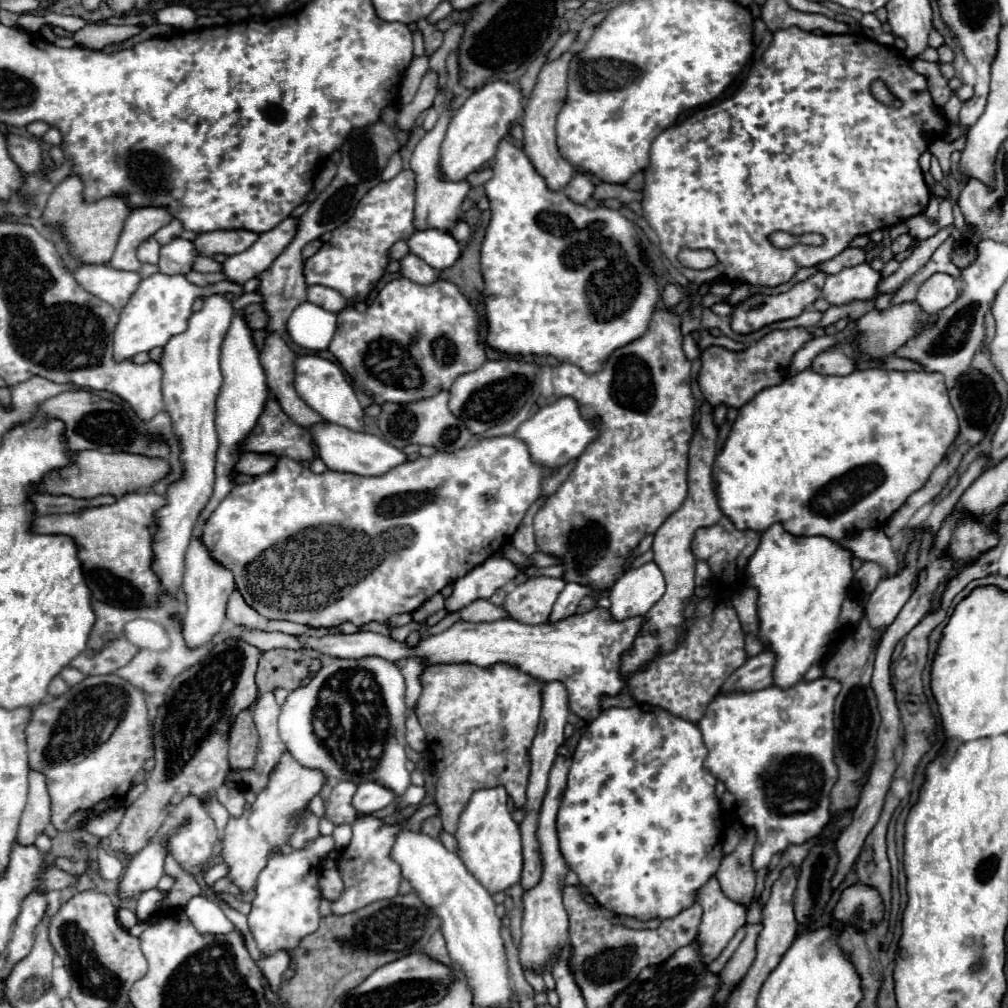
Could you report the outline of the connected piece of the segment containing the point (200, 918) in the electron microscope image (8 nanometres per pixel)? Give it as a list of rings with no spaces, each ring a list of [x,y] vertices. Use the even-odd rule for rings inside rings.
[[[203,894],[193,896],[185,904],[185,912],[191,918],[191,922],[195,924],[195,928],[199,930],[199,934],[203,934],[203,936],[209,936],[209,934],[229,934],[229,932],[237,930],[227,920],[227,916],[219,908],[219,904],[213,902],[213,900],[209,900]]]

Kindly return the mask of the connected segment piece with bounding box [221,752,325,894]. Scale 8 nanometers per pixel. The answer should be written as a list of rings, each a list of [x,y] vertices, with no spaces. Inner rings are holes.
[[[283,754],[275,774],[269,784],[257,794],[257,800],[245,810],[241,816],[229,816],[229,822],[223,830],[221,838],[221,864],[227,866],[227,878],[239,888],[241,894],[247,894],[255,886],[255,878],[267,862],[267,854],[273,848],[279,848],[295,830],[295,812],[305,810],[307,802],[319,794],[325,778],[319,770],[307,770],[291,758],[291,754]]]

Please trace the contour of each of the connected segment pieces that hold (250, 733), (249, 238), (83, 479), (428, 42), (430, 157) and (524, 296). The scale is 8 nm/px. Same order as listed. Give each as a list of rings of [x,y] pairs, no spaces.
[[[253,706],[247,714],[239,714],[235,728],[229,734],[229,764],[231,768],[253,768],[259,752],[259,734],[253,724]]]
[[[215,230],[199,234],[193,244],[201,256],[215,256],[215,254],[231,256],[247,250],[257,238],[259,234],[249,230]]]
[[[69,450],[67,454],[71,460],[69,466],[45,474],[41,482],[33,486],[35,492],[65,494],[71,498],[85,498],[85,500],[101,496],[101,494],[113,494],[115,498],[119,498],[133,488],[141,488],[141,486],[151,488],[155,482],[159,482],[169,472],[169,464],[165,460],[147,458],[141,454],[129,454],[129,452],[103,454],[99,450],[81,450],[81,452]]]
[[[419,20],[417,28],[423,34],[423,42],[425,42],[425,56],[431,56],[443,42],[443,32],[437,30],[435,24],[429,24],[427,20]]]
[[[445,106],[445,110],[439,116],[439,122],[435,124],[435,128],[429,130],[421,138],[421,142],[415,146],[413,156],[411,156],[411,170],[415,172],[415,182],[417,182],[417,188],[415,188],[415,218],[413,218],[415,230],[435,228],[435,230],[441,230],[441,232],[449,232],[455,226],[455,222],[459,220],[461,202],[465,200],[465,196],[469,192],[469,186],[467,186],[465,180],[443,182],[441,176],[439,176],[439,166],[437,166],[439,164],[439,148],[441,148],[441,142],[445,138],[449,120],[451,120],[451,112]]]
[[[501,140],[497,144],[497,152],[495,152],[491,170],[493,170],[493,176],[485,184],[485,196],[489,200],[491,220],[489,220],[489,226],[485,230],[485,238],[483,238],[483,244],[481,244],[481,274],[483,274],[483,282],[485,282],[483,302],[485,302],[485,322],[487,322],[485,344],[499,350],[499,352],[509,354],[509,356],[531,356],[531,354],[553,356],[559,362],[575,364],[585,374],[599,372],[605,366],[607,358],[617,348],[623,348],[623,346],[631,344],[633,340],[637,340],[645,334],[649,320],[651,320],[651,314],[655,310],[655,304],[659,300],[659,284],[657,284],[657,278],[653,274],[653,268],[647,266],[641,258],[641,240],[637,236],[635,224],[629,218],[625,218],[619,210],[611,210],[611,208],[605,208],[605,206],[589,210],[585,206],[571,202],[563,192],[551,192],[545,186],[545,180],[535,172],[533,164],[525,156],[525,152],[517,146],[513,146],[511,142],[507,142],[507,140]]]

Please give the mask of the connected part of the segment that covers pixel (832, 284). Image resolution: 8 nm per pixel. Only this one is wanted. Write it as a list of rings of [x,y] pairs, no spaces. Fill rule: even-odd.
[[[863,262],[859,266],[851,266],[837,274],[827,276],[823,286],[823,298],[829,304],[837,306],[853,300],[867,300],[875,296],[879,280],[881,274]]]

